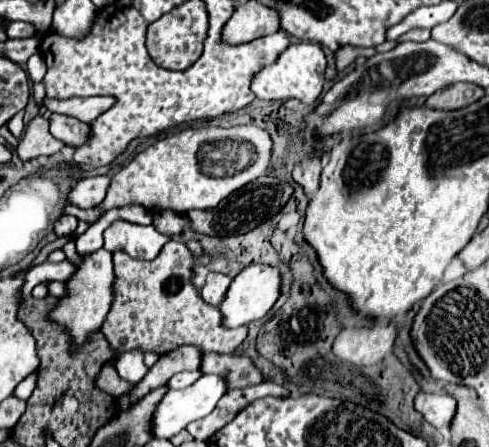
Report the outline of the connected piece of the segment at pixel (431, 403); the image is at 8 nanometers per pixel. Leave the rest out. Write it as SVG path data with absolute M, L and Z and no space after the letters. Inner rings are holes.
M420 391L416 395L414 405L424 415L424 419L436 429L450 427L450 425L440 425L440 421L452 423L454 413L456 413L456 401L448 393L424 393L424 391Z

